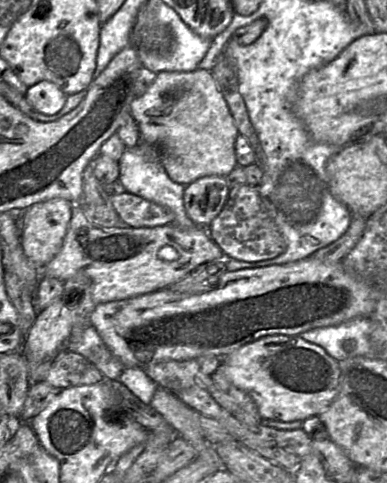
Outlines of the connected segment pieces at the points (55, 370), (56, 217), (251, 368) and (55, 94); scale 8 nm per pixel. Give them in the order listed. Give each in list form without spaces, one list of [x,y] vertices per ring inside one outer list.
[[[63,350],[53,359],[44,382],[66,389],[95,384],[102,379],[102,373],[82,355]]]
[[[55,198],[24,210],[20,239],[27,258],[39,271],[61,250],[74,205]]]
[[[299,335],[265,336],[242,346],[222,360],[230,381],[251,396],[264,420],[304,422],[311,416],[319,416],[339,393],[339,361],[321,346]]]
[[[45,80],[30,86],[24,96],[35,112],[44,115],[57,114],[67,98],[57,85]]]

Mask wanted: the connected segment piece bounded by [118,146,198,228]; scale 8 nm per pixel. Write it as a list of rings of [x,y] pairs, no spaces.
[[[139,146],[125,148],[119,160],[119,183],[129,194],[140,196],[145,200],[154,202],[158,205],[168,208],[173,214],[175,222],[171,225],[177,225],[181,228],[194,228],[196,226],[187,216],[184,208],[184,188],[169,179],[164,168],[160,163],[154,163],[147,160],[140,152]]]

